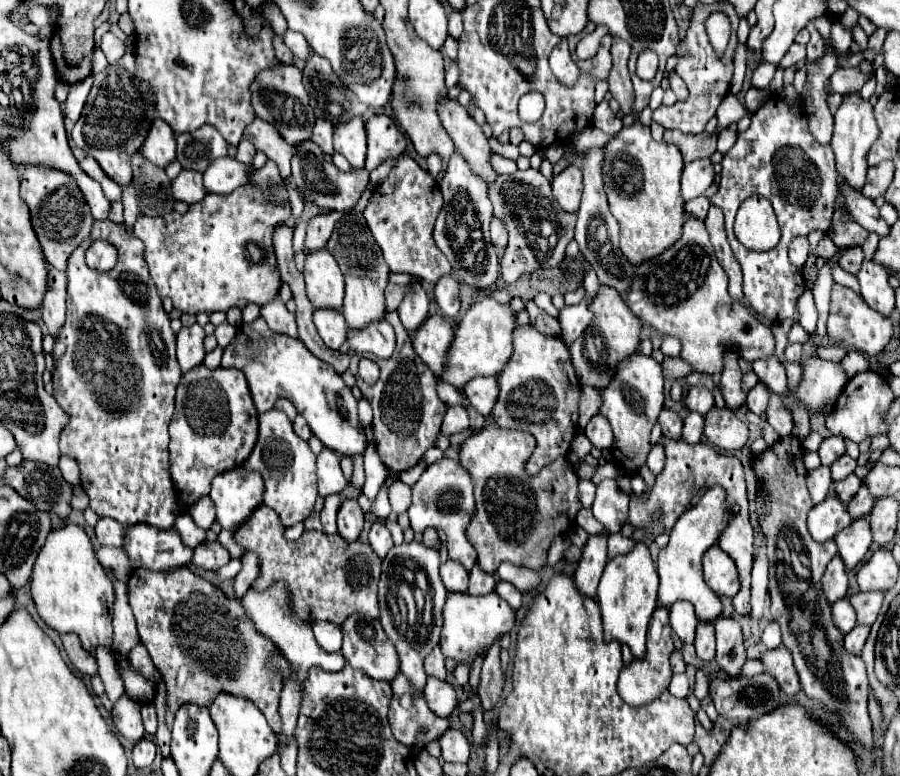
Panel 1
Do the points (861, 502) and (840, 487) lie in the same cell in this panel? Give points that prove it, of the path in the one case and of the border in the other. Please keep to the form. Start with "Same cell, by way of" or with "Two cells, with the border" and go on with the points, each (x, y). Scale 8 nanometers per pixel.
Two cells, with the border (847, 504), (848, 501), (850, 501), (850, 499), (854, 497), (854, 495), (860, 490), (860, 487), (863, 486)

